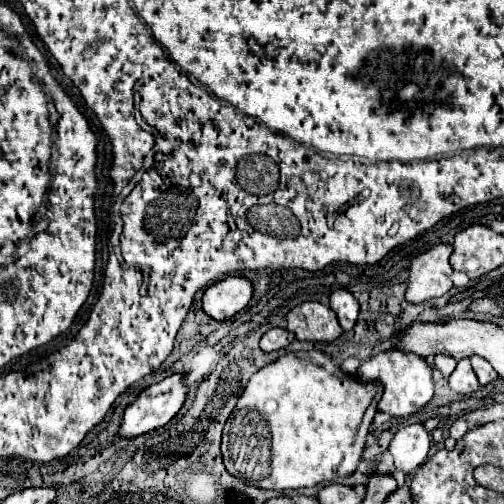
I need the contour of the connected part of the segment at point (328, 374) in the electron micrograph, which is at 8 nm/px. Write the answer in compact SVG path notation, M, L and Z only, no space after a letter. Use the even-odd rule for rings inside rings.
M297 351L281 355L277 361L251 375L243 395L237 401L237 409L227 419L221 443L223 463L239 481L277 491L315 487L335 477L349 477L355 473L361 461L365 437L369 433L363 421L377 393L377 383L359 383L343 373L343 369L321 351Z

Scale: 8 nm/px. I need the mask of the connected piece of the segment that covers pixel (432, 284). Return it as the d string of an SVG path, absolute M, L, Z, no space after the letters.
M441 243L413 259L409 267L411 277L405 293L405 299L409 303L423 303L427 299L441 297L453 287L451 281L453 269L449 265L451 253L453 247Z

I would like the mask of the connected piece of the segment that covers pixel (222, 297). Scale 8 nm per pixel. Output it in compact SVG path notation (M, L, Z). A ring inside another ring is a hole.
M227 277L209 285L203 293L201 307L215 321L225 321L243 311L253 295L253 285L243 277Z

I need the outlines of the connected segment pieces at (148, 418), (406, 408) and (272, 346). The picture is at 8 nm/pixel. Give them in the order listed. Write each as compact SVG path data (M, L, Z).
M175 373L175 375L169 375L165 377L163 381L147 387L127 409L125 409L125 419L121 423L121 429L119 429L119 435L121 437L137 437L137 435L143 435L151 429L159 429L163 425L167 425L177 413L179 409L183 407L185 399L187 399L187 385L183 383L183 375L181 373Z
M391 349L385 353L377 353L357 369L357 377L361 381L381 381L385 391L379 401L379 411L385 411L393 417L407 417L425 407L433 397L433 379L431 367L425 359L415 353L405 353L401 349Z
M269 329L263 339L261 339L261 349L265 353L271 353L271 351L279 351L283 347L287 347L291 341L295 339L295 335L287 329Z

